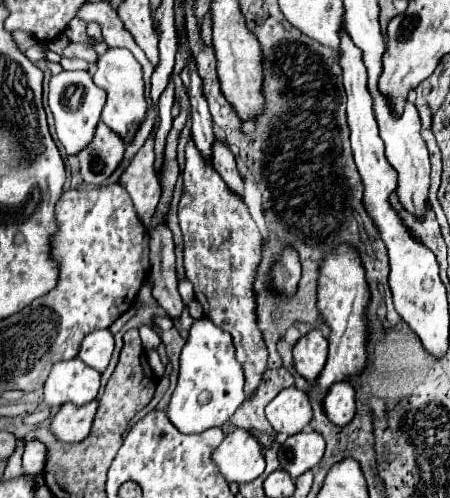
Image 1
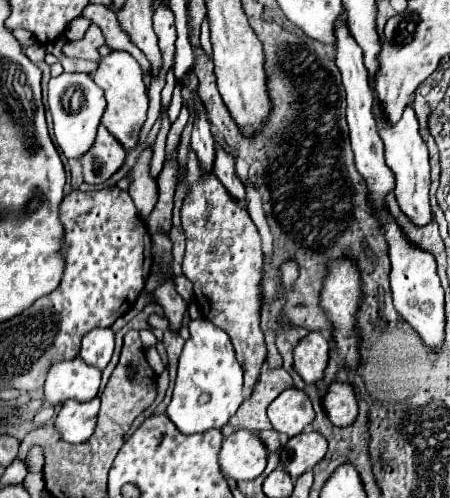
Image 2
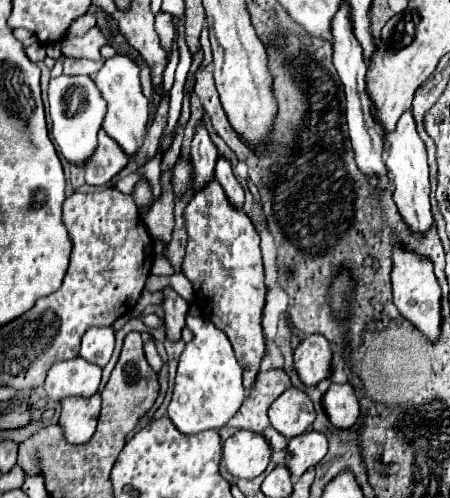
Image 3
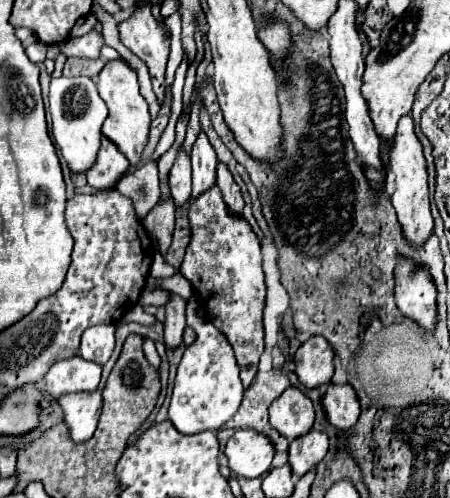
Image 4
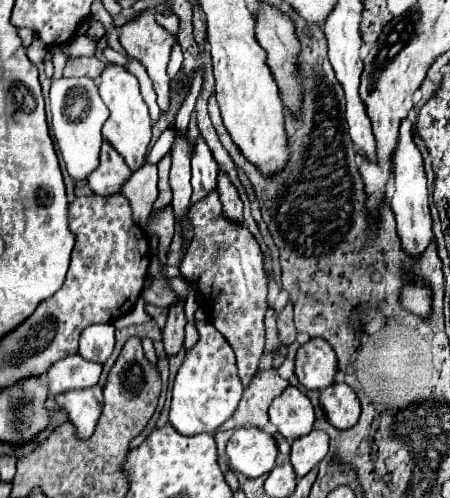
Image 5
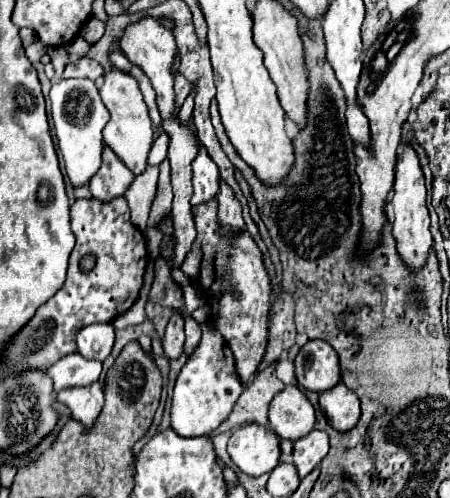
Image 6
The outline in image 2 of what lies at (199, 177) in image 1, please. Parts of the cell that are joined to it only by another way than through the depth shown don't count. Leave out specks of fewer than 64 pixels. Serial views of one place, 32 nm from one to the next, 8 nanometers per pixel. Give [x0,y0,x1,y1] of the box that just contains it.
[180,148,266,396]

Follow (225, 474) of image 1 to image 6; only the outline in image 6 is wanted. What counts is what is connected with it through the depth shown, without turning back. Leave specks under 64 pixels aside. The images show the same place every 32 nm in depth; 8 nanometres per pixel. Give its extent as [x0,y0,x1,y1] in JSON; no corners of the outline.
[228,426,280,476]

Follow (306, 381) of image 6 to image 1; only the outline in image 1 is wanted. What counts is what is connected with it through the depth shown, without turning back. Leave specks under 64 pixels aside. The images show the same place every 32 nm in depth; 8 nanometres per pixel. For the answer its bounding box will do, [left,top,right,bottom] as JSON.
[294,328,328,380]

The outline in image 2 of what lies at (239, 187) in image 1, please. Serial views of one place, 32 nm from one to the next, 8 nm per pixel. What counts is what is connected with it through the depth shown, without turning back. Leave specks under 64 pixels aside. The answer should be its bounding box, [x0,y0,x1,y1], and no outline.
[214,146,244,202]

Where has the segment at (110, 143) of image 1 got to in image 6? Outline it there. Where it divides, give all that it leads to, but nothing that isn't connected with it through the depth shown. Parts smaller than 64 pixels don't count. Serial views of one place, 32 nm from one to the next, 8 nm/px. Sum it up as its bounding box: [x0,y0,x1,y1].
[90,146,134,200]

